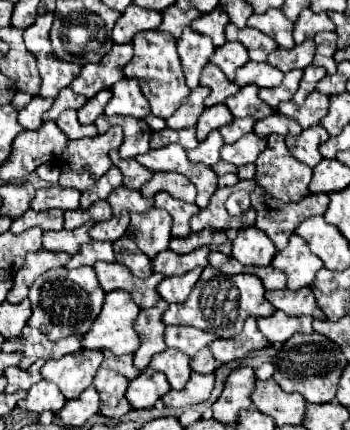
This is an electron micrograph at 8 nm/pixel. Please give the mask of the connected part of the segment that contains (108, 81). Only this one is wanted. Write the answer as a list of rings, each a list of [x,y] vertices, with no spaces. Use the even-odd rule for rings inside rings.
[[[114,43],[110,53],[102,57],[100,63],[84,65],[80,75],[70,83],[70,87],[84,97],[94,97],[102,89],[110,89],[118,79],[124,77],[124,65],[132,59],[132,45]]]

